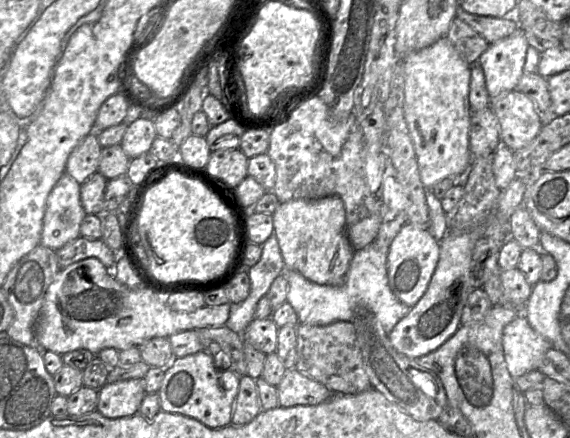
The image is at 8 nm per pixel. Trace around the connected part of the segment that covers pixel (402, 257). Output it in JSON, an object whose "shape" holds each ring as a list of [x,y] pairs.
{"shape":[[[404,224],[392,241],[387,255],[389,286],[403,304],[413,307],[423,296],[437,266],[440,242],[427,229],[415,224]]]}

